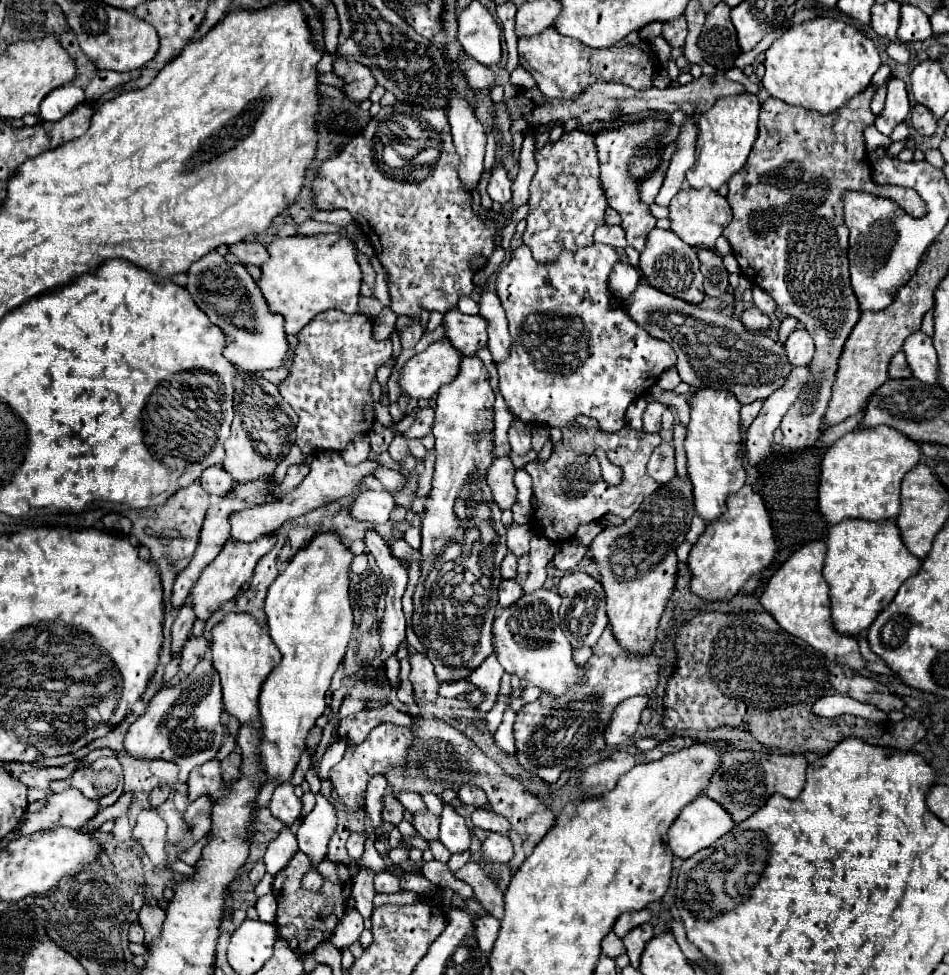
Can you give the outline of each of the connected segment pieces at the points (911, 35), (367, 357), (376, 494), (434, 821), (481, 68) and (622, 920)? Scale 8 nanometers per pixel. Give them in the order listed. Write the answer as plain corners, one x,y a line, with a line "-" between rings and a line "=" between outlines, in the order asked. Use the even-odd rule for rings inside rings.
903,5
897,39
901,43
911,43
911,41
925,41
931,35
933,35
933,31
931,31
929,17
913,5
=
339,311
319,313
319,317
305,325
297,337
299,345
293,355
293,365
289,367
289,377
279,387
283,399
299,415
295,443
301,447
305,457
309,457
315,449
343,451
355,437
367,435
375,423
375,401
371,395
371,383
377,377
377,369
391,359
391,339
377,341
373,333
373,321
369,317
361,313
349,315
=
379,489
379,491
363,491
357,495
353,507
351,507
351,515
361,519
361,521
369,521
373,525
381,525
387,523
391,517
391,511
395,509
395,499
393,493
387,489
=
433,813
413,815
413,827
425,841
435,841
439,837
439,817
=
465,55
465,59
463,59
463,75
467,79
467,85
473,91
479,91
483,87
491,87
495,81
495,73
487,65
481,65
479,61
475,61
469,55
=
639,909
639,911
623,913
623,915
617,919
617,923
615,923
613,931
615,931
619,937
625,937
625,933
627,933
629,929
639,927
639,925
643,925
643,923
651,921
651,917
653,917
653,911
651,911
651,909
643,909
643,911

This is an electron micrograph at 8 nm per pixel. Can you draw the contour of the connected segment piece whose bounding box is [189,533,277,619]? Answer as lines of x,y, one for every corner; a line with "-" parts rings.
267,533
267,535
259,537
259,539
255,539
253,543
241,543
241,541
229,539
227,545
223,545
219,557
215,561
211,561
211,565
207,565
207,569
203,569
199,581
191,589
189,597
191,597
191,603
195,607
197,619
209,619
209,615
213,611
217,611
221,603
231,601
241,591
241,587
251,579
257,561
265,553
269,553
275,547
275,543
277,543
277,533

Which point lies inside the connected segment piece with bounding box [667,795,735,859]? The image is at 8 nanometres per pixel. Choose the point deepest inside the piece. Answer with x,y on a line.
701,823

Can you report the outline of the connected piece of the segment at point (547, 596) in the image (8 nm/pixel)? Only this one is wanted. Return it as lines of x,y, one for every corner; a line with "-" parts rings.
539,589
523,595
515,605
501,609
493,623
493,643
503,669
553,697
567,693
571,685
587,677
587,665
577,665
573,659
573,647
561,627
559,605
561,599
557,593

